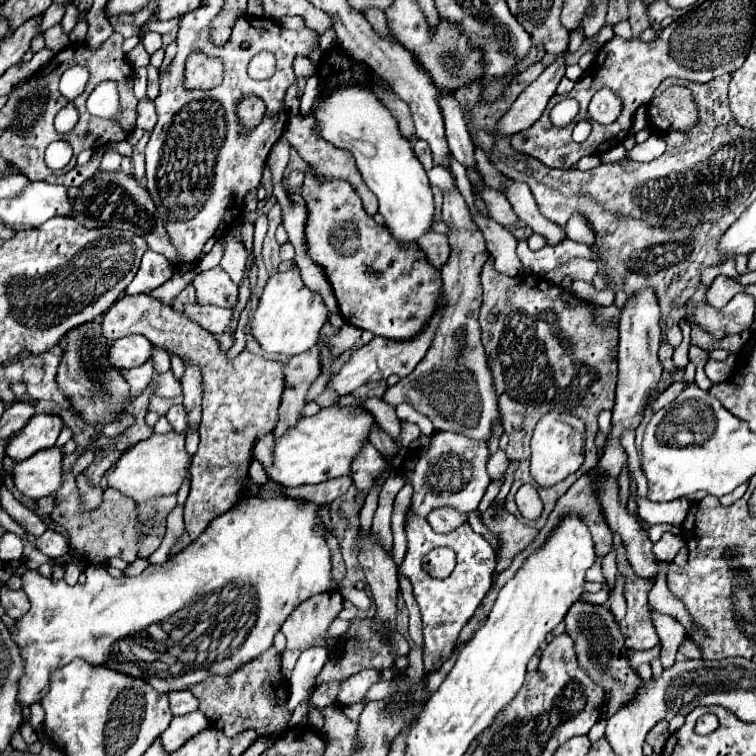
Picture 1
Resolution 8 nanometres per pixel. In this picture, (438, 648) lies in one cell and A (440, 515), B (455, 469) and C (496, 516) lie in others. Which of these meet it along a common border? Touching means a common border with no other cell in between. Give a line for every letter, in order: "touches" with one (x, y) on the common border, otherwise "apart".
A: touches (440, 532)
B: touches (417, 513)
C: touches (493, 567)

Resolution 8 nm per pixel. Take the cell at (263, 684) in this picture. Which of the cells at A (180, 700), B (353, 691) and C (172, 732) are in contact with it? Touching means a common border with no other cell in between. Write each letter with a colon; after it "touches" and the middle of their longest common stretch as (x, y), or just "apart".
A: touches (196, 697)
B: apart
C: touches (207, 716)

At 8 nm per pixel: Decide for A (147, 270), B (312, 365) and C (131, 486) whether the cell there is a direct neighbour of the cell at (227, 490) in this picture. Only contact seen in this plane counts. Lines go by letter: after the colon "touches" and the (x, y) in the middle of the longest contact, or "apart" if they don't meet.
A: touches (135, 293)
B: touches (281, 399)
C: touches (190, 468)

